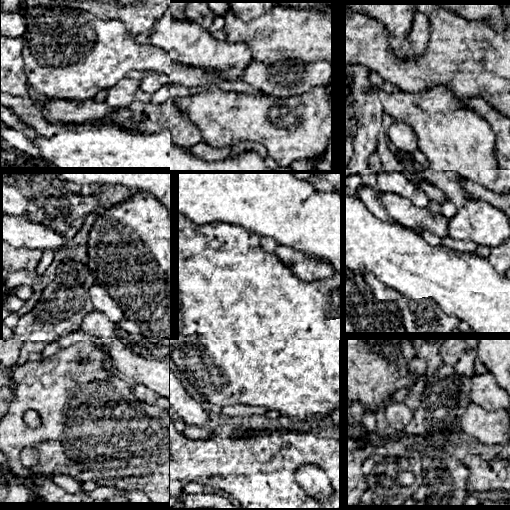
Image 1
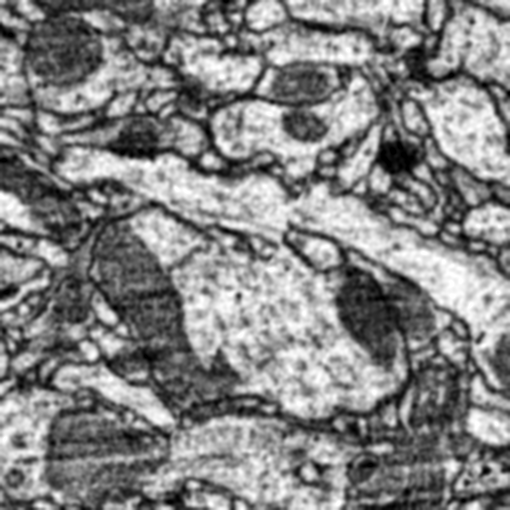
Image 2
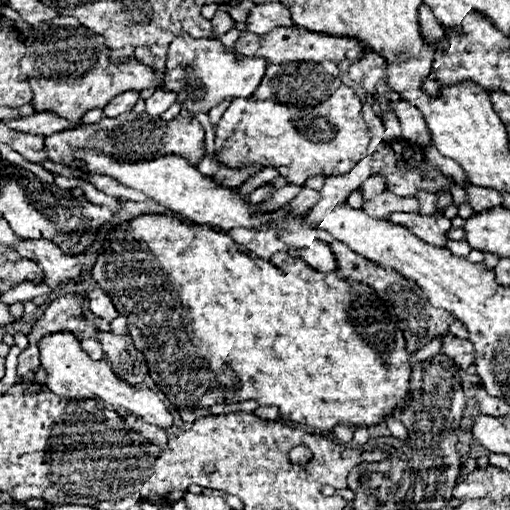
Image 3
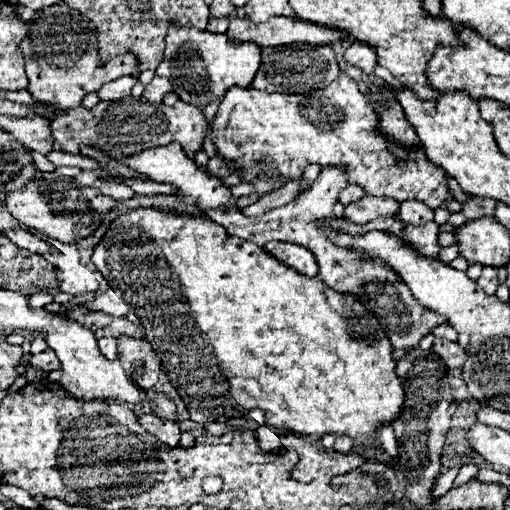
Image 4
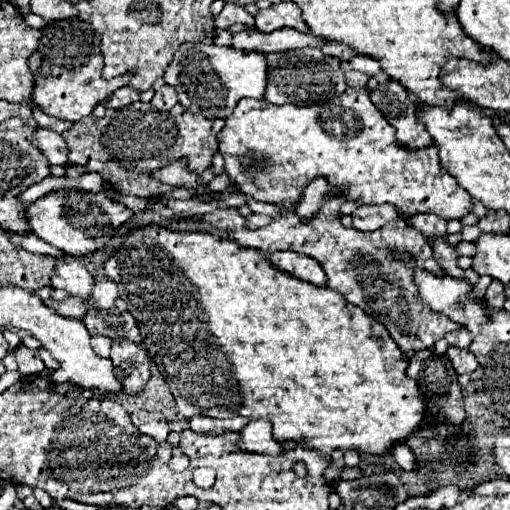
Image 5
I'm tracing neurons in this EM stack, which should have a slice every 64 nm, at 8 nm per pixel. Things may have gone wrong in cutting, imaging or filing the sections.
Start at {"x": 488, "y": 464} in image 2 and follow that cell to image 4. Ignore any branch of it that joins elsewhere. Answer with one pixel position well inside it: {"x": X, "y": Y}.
{"x": 472, "y": 497}

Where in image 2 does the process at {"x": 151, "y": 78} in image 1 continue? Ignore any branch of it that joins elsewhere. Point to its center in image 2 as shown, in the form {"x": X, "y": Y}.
{"x": 160, "y": 98}

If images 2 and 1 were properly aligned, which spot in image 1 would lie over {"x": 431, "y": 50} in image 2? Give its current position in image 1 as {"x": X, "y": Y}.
{"x": 421, "y": 67}

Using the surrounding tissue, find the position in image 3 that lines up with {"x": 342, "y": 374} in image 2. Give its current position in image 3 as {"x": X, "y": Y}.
{"x": 342, "y": 376}

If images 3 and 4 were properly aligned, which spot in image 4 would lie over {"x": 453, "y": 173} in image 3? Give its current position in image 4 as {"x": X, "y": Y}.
{"x": 438, "y": 175}

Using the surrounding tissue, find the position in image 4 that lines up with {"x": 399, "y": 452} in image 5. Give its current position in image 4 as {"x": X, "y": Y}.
{"x": 390, "y": 445}

